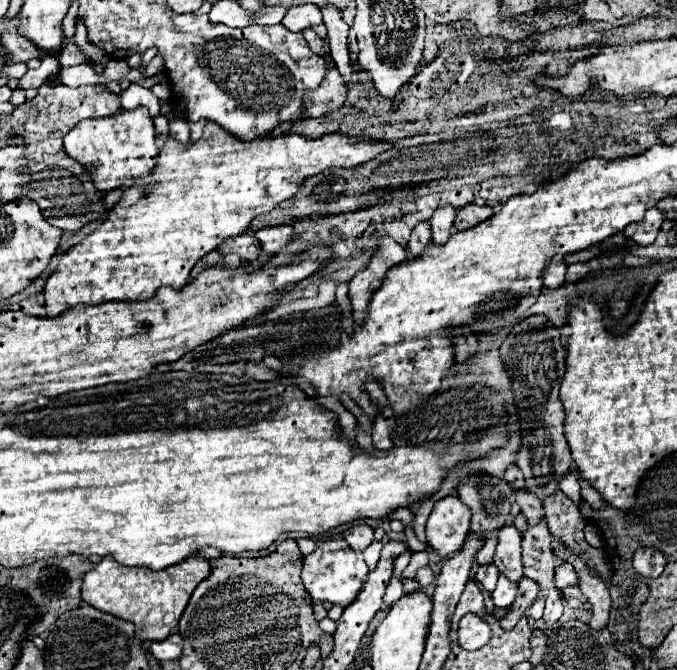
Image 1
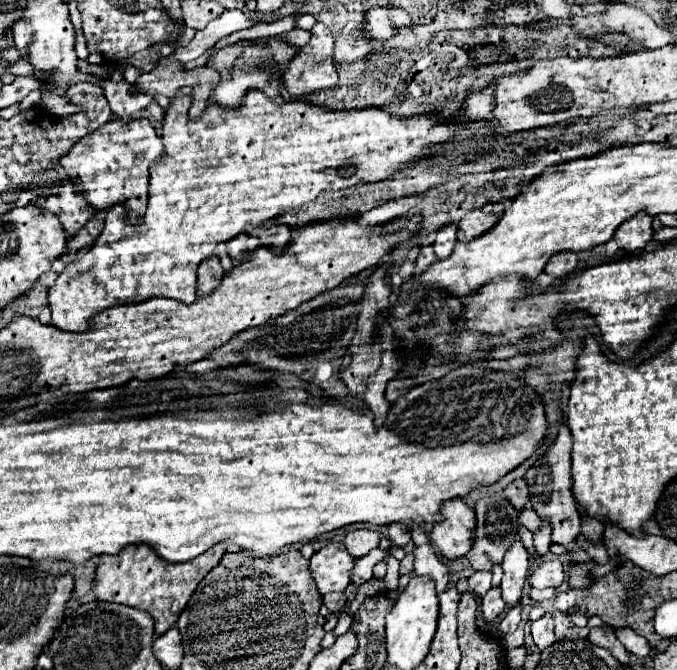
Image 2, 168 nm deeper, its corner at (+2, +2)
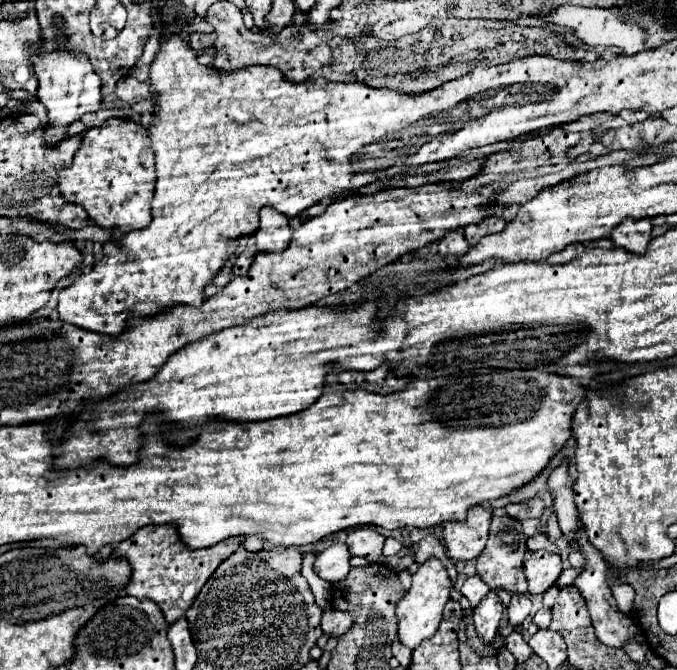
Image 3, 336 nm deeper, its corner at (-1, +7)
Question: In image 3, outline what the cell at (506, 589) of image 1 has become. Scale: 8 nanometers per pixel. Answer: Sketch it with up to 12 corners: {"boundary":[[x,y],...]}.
{"boundary":[[492,591],[472,611],[478,637],[494,641],[504,605]]}

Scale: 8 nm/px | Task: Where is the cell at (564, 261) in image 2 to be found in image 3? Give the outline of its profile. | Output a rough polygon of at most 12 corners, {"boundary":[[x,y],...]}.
{"boundary":[[580,243],[568,245],[560,253],[548,257],[550,265],[568,263],[584,251]]}

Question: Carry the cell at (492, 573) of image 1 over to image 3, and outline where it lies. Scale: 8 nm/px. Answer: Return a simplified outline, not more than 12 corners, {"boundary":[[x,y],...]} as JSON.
{"boundary":[[478,575],[468,577],[462,595],[472,609],[486,597],[490,589]]}

